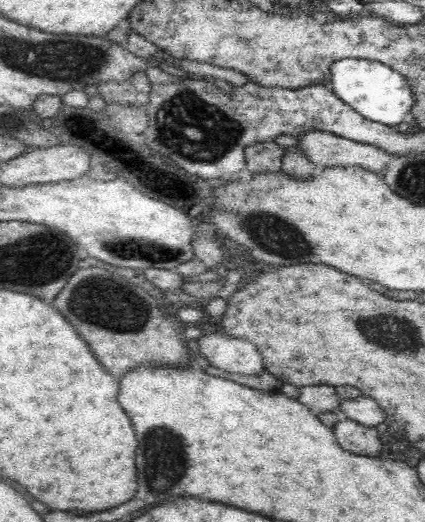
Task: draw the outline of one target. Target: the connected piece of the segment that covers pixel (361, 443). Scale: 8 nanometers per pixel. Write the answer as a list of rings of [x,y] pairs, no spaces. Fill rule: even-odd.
[[[341,418],[333,430],[337,441],[346,451],[362,456],[380,457],[382,440],[376,428],[368,428],[350,419]]]

